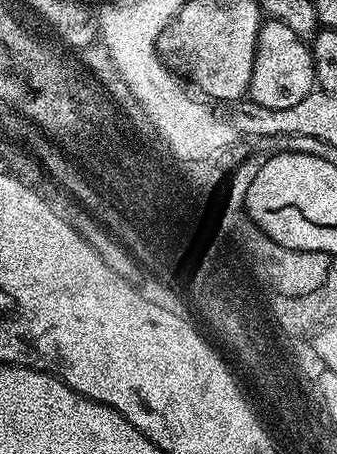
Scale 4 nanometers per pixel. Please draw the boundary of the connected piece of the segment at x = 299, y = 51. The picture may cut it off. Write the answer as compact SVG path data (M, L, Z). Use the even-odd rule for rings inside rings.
M266 18L262 22L261 32L257 38L255 65L251 73L248 98L259 105L267 105L267 109L287 109L290 105L296 105L298 101L303 101L303 97L307 97L314 87L313 53L310 44L297 36L295 30L285 25L283 21Z

